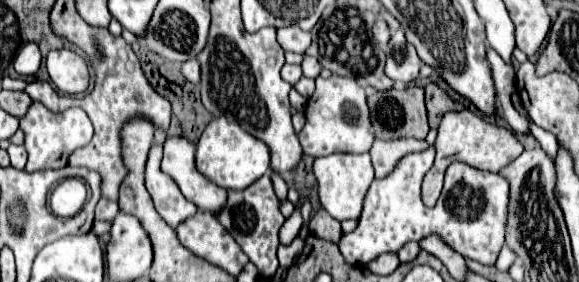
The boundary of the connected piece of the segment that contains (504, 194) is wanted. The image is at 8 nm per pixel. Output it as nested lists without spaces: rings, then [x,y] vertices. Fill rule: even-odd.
[[[429,146],[415,154],[407,154],[395,164],[393,172],[387,178],[375,180],[371,184],[371,194],[367,194],[365,198],[363,214],[359,218],[357,228],[349,234],[343,234],[341,240],[337,242],[349,266],[365,266],[371,260],[379,258],[381,254],[397,254],[407,242],[419,242],[431,234],[437,234],[449,248],[459,252],[463,258],[475,260],[485,266],[495,266],[499,250],[505,244],[505,226],[507,226],[507,210],[509,210],[509,182],[501,174],[477,170],[465,162],[453,162],[445,172],[445,186],[443,186],[441,198],[437,200],[437,206],[429,208],[423,204],[423,198],[421,198],[421,182],[425,174],[431,170],[433,160],[435,160],[435,146]]]

